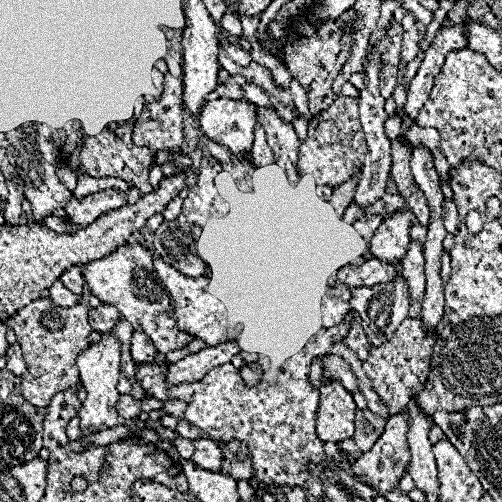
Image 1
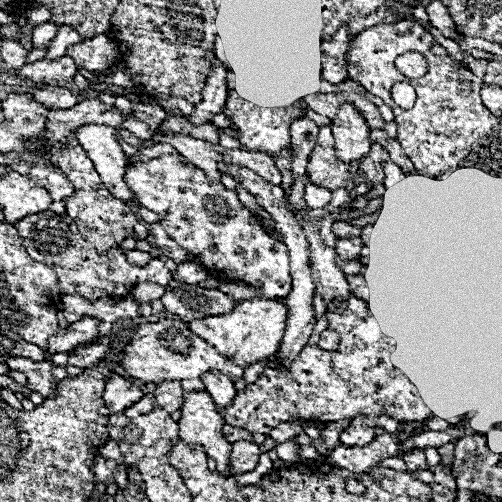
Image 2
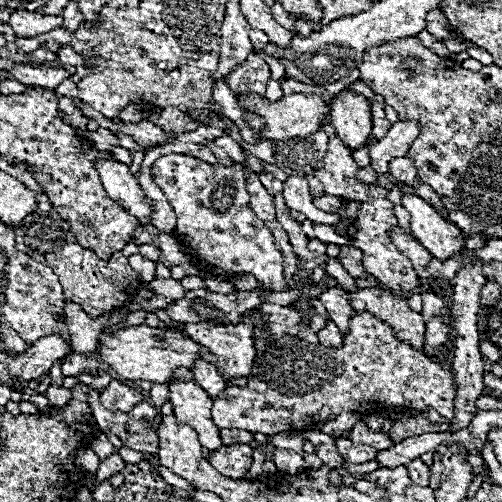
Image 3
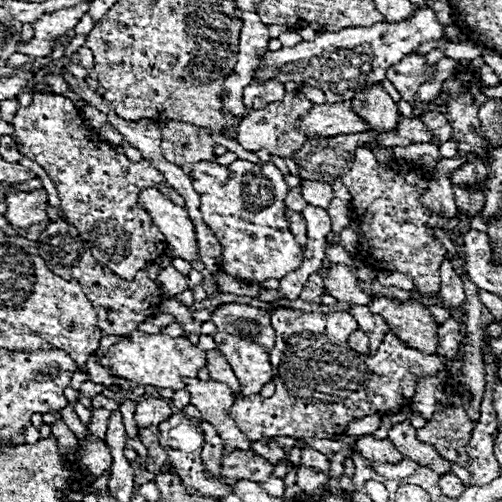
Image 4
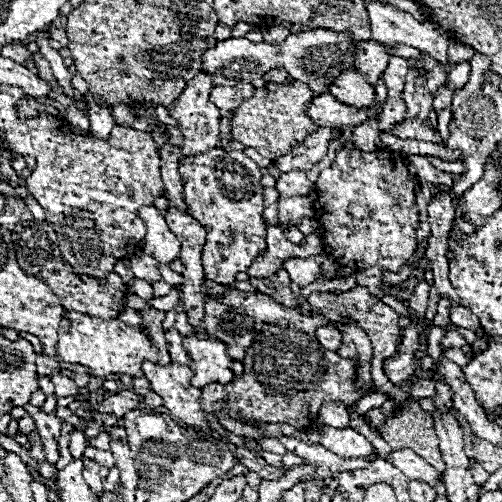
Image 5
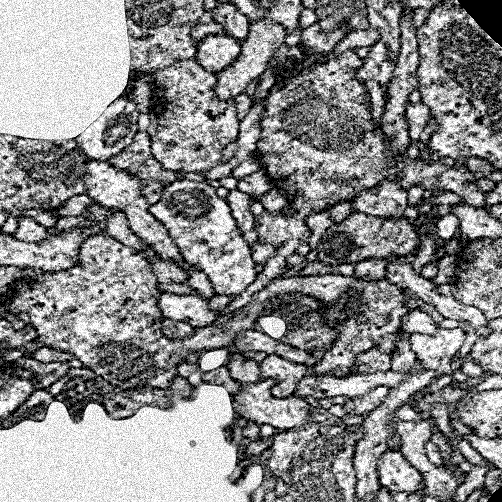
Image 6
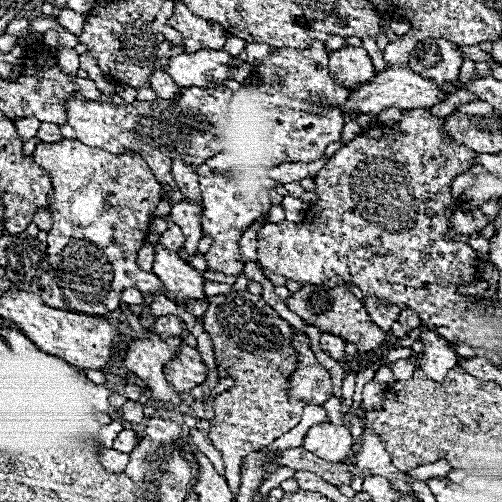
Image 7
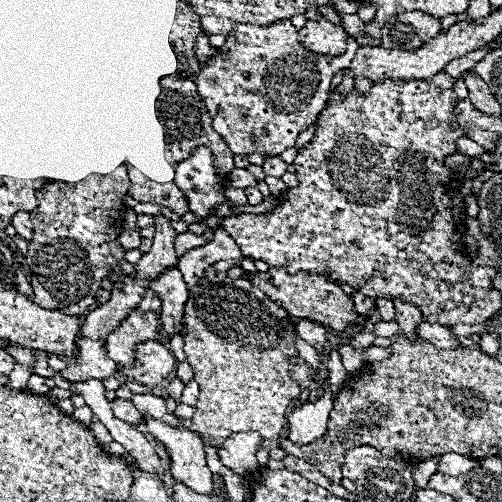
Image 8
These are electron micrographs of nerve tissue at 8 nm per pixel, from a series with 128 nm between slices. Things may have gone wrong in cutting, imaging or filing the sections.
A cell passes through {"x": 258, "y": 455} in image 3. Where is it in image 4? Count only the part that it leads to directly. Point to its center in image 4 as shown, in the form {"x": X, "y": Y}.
{"x": 275, "y": 487}

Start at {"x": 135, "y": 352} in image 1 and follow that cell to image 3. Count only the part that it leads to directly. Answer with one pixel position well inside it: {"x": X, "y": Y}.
{"x": 206, "y": 375}

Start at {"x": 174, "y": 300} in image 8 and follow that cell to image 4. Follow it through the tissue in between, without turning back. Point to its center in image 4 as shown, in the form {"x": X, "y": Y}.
{"x": 173, "y": 221}

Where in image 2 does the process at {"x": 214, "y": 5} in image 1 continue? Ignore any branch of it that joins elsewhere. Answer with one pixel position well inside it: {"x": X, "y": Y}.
{"x": 61, "y": 73}

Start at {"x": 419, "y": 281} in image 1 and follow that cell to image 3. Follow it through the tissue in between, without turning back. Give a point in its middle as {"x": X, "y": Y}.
{"x": 443, "y": 241}

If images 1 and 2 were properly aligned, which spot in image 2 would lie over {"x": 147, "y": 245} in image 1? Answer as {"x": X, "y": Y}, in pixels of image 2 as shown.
{"x": 167, "y": 313}

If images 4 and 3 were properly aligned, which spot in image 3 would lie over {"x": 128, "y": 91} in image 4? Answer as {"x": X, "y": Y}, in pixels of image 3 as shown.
{"x": 105, "y": 81}

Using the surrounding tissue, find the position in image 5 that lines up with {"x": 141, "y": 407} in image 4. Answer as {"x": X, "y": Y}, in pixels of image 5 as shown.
{"x": 112, "y": 397}

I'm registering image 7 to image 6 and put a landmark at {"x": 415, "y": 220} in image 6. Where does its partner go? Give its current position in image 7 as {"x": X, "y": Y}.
{"x": 397, "y": 332}

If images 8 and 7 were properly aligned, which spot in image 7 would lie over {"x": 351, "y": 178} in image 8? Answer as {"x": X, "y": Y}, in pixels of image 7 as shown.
{"x": 374, "y": 196}

